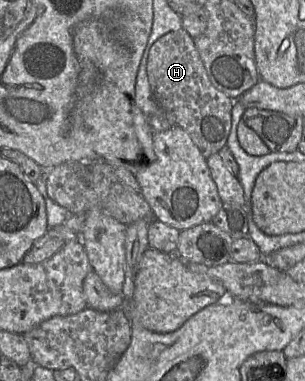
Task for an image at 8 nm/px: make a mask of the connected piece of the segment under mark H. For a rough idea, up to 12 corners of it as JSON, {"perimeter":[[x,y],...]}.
{"perimeter":[[184,29],[151,46],[153,98],[205,158],[226,146],[234,100]]}

